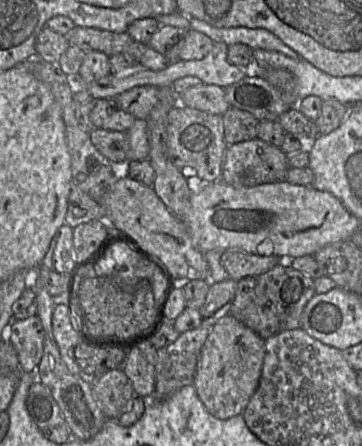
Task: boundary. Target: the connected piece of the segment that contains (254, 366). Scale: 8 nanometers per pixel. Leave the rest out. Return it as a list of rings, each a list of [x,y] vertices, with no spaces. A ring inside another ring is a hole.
[[[231,315],[220,318],[201,348],[193,386],[206,410],[215,418],[226,420],[243,415],[256,391],[262,373],[265,340]]]

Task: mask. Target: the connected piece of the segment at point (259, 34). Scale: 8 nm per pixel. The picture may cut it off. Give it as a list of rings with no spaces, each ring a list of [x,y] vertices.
[[[189,17],[190,28],[201,32],[214,42],[222,42],[227,46],[242,43],[252,49],[276,51],[293,59],[301,59],[301,56],[284,44],[276,35],[263,28],[217,28],[194,17]]]

